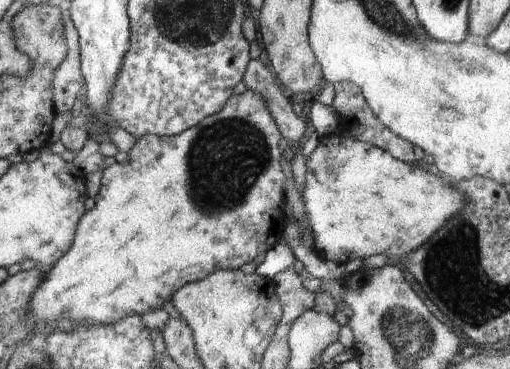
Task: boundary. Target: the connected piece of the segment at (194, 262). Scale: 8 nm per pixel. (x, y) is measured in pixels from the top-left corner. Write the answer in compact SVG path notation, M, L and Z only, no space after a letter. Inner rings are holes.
M246 89L242 94L233 94L226 101L220 112L204 118L196 126L182 131L179 135L162 137L160 135L144 135L129 150L129 160L126 164L114 163L103 170L100 190L95 196L95 206L86 211L78 221L75 239L70 250L66 252L53 267L47 269L39 287L32 293L29 300L29 320L36 325L37 330L48 331L55 327L57 318L69 318L74 324L113 325L130 315L140 315L150 310L160 310L166 302L173 299L173 294L185 284L202 280L216 271L239 269L252 262L261 252L272 250L283 236L285 226L285 176L280 165L283 158L278 144L283 142L283 136L273 119L267 102L259 92Z

